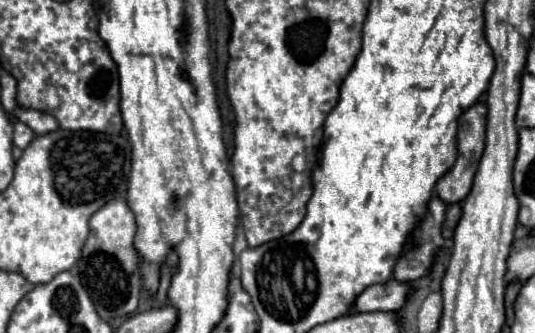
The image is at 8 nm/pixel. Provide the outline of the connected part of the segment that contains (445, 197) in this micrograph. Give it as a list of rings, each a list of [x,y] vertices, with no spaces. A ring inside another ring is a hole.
[[[476,103],[470,109],[466,109],[458,121],[458,159],[454,163],[454,167],[436,183],[436,195],[444,201],[444,203],[460,203],[466,199],[466,195],[470,193],[472,187],[472,179],[476,173],[476,167],[480,163],[482,151],[484,151],[484,129],[486,129],[486,105],[484,103]]]

